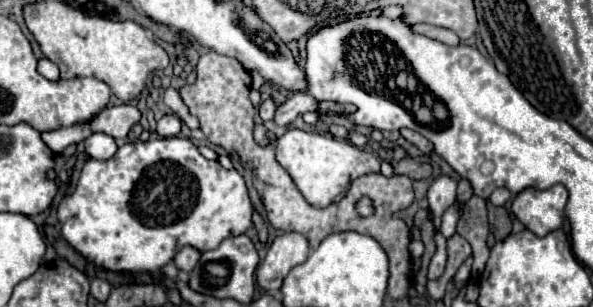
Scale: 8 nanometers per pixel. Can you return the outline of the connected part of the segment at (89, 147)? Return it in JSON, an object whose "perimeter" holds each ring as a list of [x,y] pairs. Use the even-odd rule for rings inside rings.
{"perimeter":[[[92,134],[84,140],[84,150],[90,158],[94,160],[108,160],[116,154],[118,146],[114,142],[112,136],[106,136],[106,134]]]}

